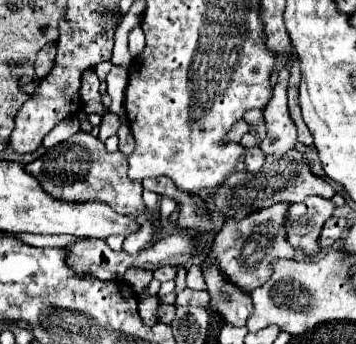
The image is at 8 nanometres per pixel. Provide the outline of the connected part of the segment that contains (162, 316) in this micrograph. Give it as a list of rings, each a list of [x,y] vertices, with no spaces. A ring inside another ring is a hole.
[[[160,305],[157,311],[157,321],[170,324],[174,320],[175,311],[174,305]]]

